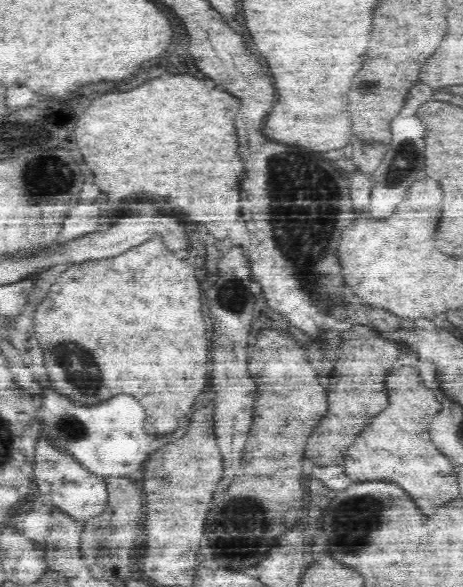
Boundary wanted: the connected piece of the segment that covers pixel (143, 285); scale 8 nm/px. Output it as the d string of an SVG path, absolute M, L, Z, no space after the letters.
M153 234L145 244L117 258L70 264L34 310L34 321L35 336L45 352L45 366L55 389L65 390L61 393L73 394L73 398L81 398L81 402L97 402L97 398L109 398L109 394L117 394L117 390L137 394L137 398L143 398L143 406L153 406L153 402L161 400L163 408L151 408L157 420L155 426L149 428L151 432L173 432L179 428L213 372L209 334L203 320L201 284L195 270L163 246L159 234Z

